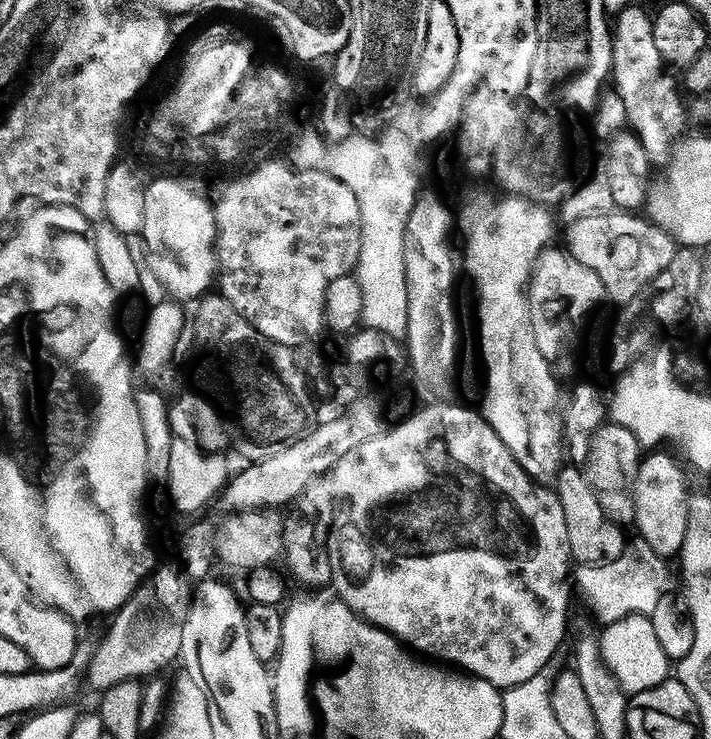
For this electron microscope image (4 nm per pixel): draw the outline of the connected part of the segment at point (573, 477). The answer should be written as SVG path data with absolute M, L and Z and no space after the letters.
M576 466L561 467L556 474L554 490L562 502L562 512L566 514L566 536L570 542L573 561L579 562L581 565L602 564L609 563L612 559L618 558L625 548L626 537L624 538L623 534L620 533L623 532L621 525L615 524L610 518L606 518L602 506L598 506L598 498L594 498L594 490L583 471Z

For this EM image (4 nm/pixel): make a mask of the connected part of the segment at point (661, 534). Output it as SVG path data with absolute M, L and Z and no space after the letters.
M668 450L649 451L641 459L640 465L638 466L638 474L632 487L632 497L634 498L634 528L637 528L636 532L638 536L644 539L651 550L656 552L657 555L672 558L675 552L677 555L683 549L688 539L690 495L688 496L688 484L684 481L685 465L675 455L672 457L670 453L660 451Z

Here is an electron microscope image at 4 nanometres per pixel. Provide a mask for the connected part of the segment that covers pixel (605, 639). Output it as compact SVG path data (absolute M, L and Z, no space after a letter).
M628 615L618 618L599 629L598 647L600 659L612 672L612 677L620 681L625 693L641 692L647 688L658 686L669 679L670 661L668 655L658 646L658 638L654 638L654 626L647 615Z

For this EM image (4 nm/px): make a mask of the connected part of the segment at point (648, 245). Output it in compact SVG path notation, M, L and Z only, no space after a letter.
M613 210L574 220L567 251L602 278L609 299L617 300L620 306L631 305L674 262L675 238L635 211Z

